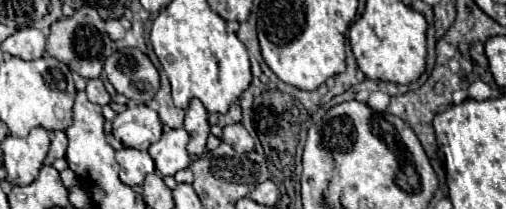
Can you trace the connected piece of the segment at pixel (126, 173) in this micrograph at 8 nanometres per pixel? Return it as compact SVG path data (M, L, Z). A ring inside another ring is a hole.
M123 148L117 152L117 164L119 164L119 178L127 186L143 184L147 174L155 172L155 164L147 152L135 150L135 148Z

